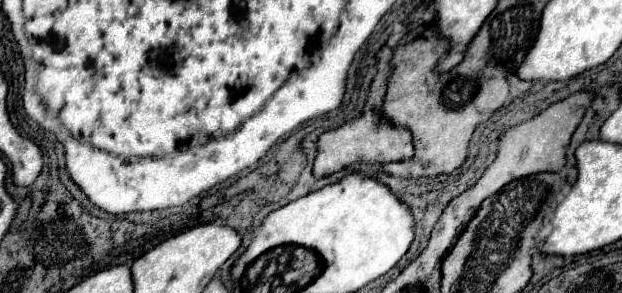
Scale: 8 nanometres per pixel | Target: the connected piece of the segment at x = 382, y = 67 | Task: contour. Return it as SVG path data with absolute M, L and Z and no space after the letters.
M392 35L390 41L376 53L376 75L374 81L370 85L370 93L366 97L362 115L352 119L350 123L342 125L340 129L334 131L326 131L318 137L318 151L316 151L316 159L314 159L314 167L312 167L312 175L316 179L320 177L328 177L332 173L338 173L354 163L390 163L390 161L406 161L414 155L414 145L412 145L412 135L408 129L398 129L392 127L388 121L382 119L380 115L380 105L382 105L382 97L386 91L386 79L390 75L390 55L392 49L398 41L398 35Z

